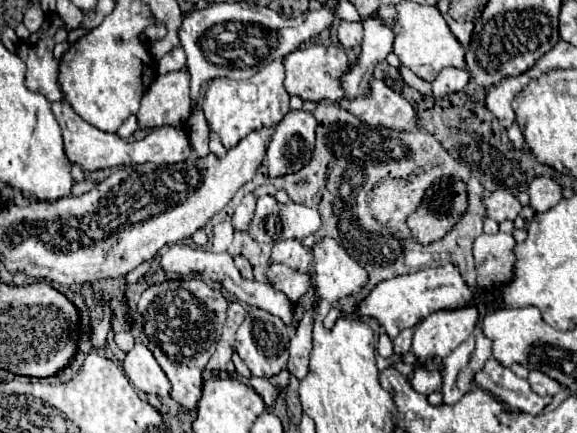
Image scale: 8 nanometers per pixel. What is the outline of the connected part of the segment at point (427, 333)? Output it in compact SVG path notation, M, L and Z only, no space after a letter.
M474 305L434 311L416 327L412 351L416 353L416 357L446 357L470 337L476 319L478 309Z

